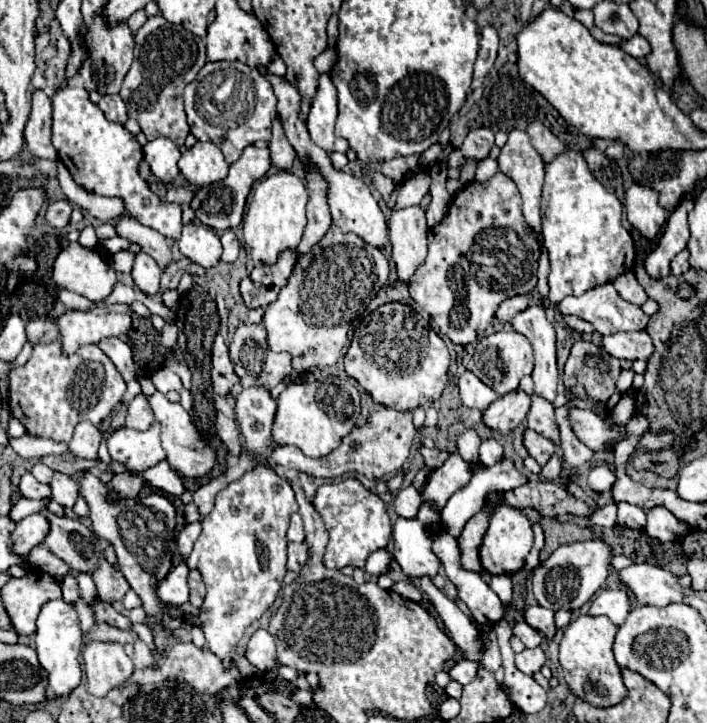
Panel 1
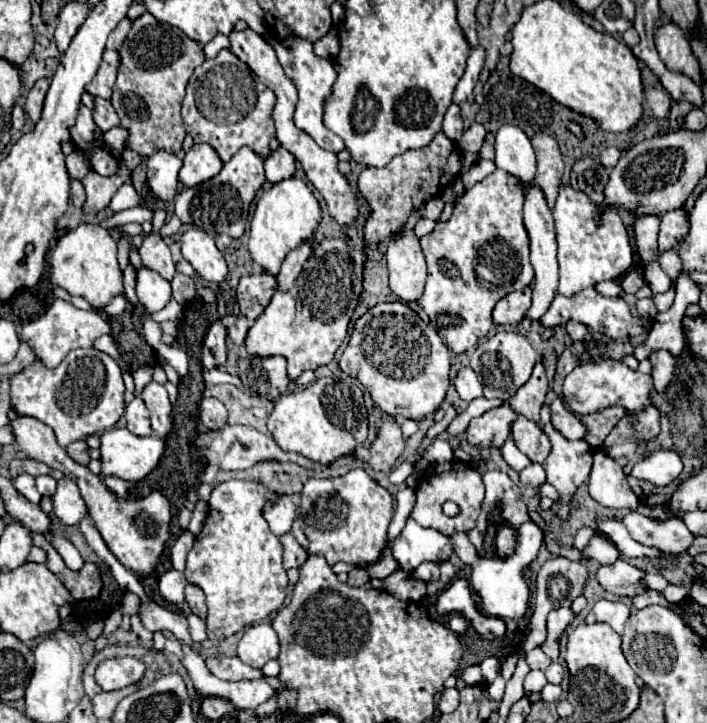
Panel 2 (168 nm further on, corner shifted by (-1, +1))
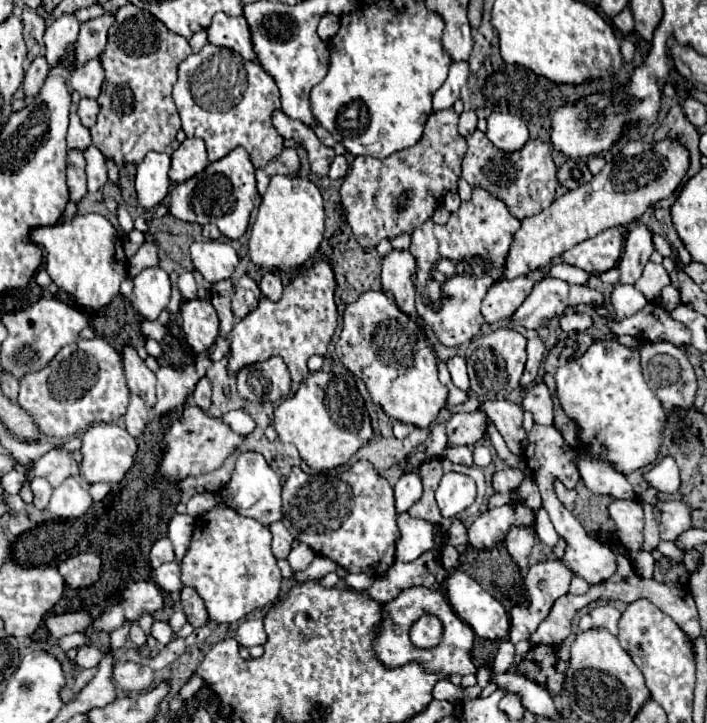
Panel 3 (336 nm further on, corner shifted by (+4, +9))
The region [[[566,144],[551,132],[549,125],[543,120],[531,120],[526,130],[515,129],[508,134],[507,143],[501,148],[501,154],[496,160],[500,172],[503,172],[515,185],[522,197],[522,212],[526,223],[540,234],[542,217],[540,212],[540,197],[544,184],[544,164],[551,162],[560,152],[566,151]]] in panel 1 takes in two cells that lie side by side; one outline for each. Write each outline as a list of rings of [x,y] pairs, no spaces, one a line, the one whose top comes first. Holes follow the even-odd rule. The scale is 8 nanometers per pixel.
[[[531,120],[526,133],[529,134],[534,149],[541,154],[544,164],[551,162],[556,155],[567,150],[564,141],[554,135],[543,120]]]
[[[515,129],[508,134],[507,143],[501,148],[501,154],[496,160],[500,172],[503,172],[515,185],[522,197],[522,212],[526,223],[531,229],[540,234],[542,231],[542,217],[540,212],[540,197],[544,184],[544,162],[541,154],[537,153],[531,144],[531,138],[526,130]]]

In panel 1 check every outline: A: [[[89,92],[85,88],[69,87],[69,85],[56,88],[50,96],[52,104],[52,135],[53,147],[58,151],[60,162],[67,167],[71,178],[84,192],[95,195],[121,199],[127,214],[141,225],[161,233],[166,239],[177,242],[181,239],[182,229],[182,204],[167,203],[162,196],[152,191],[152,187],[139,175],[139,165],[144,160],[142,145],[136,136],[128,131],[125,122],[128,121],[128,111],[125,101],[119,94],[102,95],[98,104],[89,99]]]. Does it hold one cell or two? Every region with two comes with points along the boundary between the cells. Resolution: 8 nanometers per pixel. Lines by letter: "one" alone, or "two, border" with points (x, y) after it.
A: two, border (98, 103), (100, 110), (109, 120), (123, 124)

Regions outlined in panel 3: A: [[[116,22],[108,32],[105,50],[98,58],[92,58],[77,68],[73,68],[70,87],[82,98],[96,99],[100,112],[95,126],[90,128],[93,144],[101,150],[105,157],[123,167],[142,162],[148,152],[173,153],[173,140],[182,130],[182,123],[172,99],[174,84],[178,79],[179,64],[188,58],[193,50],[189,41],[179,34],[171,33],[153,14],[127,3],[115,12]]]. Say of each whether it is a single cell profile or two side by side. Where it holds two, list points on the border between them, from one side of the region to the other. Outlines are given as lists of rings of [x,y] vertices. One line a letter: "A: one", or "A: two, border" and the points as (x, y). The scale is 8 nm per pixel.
A: two, border (100, 57), (99, 61), (103, 68), (103, 80), (100, 92), (96, 98)

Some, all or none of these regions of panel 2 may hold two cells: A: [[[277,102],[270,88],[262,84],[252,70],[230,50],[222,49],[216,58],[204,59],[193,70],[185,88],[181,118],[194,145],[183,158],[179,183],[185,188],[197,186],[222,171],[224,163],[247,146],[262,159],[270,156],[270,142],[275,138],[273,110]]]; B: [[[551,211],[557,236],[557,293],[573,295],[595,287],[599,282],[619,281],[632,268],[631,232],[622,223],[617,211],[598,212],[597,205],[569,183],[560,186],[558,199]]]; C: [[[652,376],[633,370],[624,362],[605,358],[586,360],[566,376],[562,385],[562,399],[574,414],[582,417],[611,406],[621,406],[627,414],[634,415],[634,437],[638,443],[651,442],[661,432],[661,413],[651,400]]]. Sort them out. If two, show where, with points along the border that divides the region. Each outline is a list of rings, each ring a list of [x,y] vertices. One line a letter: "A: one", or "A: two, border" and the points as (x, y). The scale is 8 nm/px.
A: two, border (195, 143), (207, 143), (217, 153), (217, 156), (223, 163)
B: one
C: one

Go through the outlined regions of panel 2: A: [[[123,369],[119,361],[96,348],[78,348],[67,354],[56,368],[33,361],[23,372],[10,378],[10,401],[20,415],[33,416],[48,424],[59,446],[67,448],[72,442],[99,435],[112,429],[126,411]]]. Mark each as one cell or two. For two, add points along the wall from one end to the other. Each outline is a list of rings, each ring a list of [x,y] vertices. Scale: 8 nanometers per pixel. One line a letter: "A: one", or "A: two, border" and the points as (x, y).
A: one

